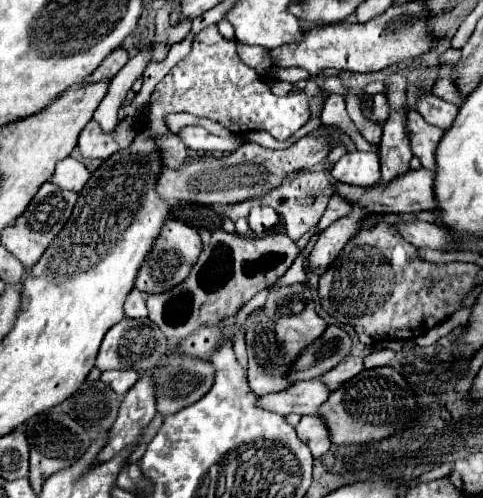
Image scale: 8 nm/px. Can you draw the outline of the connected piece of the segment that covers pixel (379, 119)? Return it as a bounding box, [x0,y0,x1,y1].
[370,93,388,125]

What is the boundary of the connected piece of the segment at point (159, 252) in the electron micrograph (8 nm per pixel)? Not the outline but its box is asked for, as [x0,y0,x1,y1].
[136,219,202,293]

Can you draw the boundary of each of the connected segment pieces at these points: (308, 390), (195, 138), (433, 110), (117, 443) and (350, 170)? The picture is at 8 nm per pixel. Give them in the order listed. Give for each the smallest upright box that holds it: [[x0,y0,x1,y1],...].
[[258,379,330,415],[180,127,242,153],[416,95,458,129],[100,369,156,461],[330,151,380,187]]

